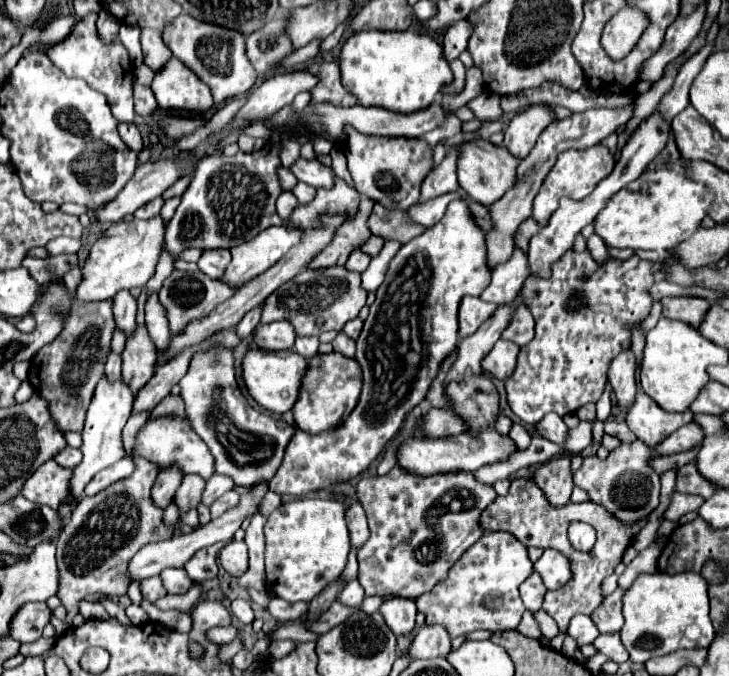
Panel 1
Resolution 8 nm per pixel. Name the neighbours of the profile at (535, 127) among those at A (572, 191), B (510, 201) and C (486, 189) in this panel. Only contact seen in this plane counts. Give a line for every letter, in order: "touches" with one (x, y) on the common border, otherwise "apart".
A: apart
B: touches (537, 139)
C: touches (511, 152)

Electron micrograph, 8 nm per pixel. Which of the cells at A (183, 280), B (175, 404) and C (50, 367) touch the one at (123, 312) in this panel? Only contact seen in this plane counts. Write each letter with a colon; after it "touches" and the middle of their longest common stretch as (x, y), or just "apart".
A: apart
B: apart
C: touches (112, 312)

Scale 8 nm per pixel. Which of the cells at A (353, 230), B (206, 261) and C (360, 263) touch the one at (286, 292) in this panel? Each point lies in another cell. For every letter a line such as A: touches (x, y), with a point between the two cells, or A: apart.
A: touches (325, 268)
B: apart
C: touches (352, 270)

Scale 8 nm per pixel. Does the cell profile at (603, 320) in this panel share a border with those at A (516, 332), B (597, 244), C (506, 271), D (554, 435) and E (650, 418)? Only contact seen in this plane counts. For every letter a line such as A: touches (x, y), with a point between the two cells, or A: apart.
A: touches (534, 325)
B: touches (596, 260)
C: touches (524, 283)
D: touches (546, 414)
E: apart

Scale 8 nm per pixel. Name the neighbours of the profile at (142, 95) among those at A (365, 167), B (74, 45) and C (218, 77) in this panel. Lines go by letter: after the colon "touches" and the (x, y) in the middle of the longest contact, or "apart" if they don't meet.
A: apart
B: touches (133, 99)
C: apart

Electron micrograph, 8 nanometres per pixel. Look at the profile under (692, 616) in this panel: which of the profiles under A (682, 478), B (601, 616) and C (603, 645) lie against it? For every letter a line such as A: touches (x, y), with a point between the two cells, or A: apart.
A: apart
B: touches (622, 612)
C: touches (624, 646)

